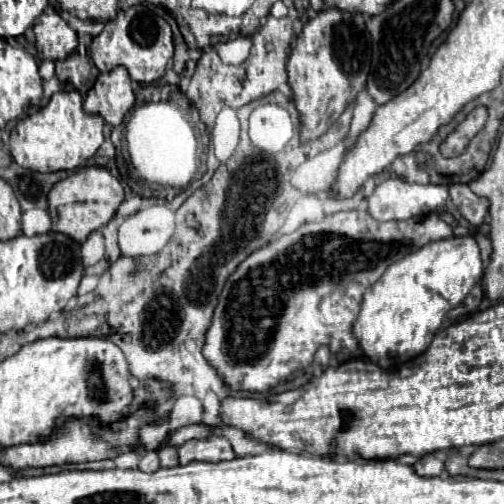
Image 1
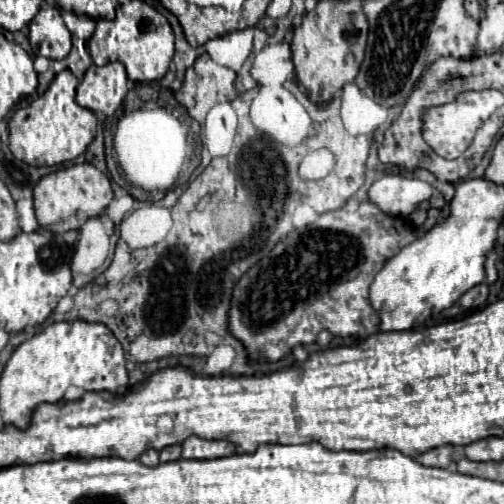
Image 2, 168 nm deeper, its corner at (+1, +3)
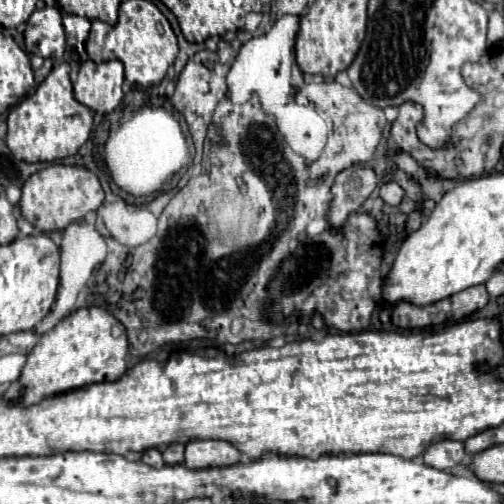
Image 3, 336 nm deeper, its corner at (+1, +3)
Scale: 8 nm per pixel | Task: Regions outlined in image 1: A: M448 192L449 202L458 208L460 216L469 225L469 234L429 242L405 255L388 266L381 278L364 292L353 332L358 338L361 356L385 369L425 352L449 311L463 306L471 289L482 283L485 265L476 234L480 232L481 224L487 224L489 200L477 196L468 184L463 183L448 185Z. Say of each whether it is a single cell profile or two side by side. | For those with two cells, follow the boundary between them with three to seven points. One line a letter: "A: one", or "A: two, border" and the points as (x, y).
A: one

